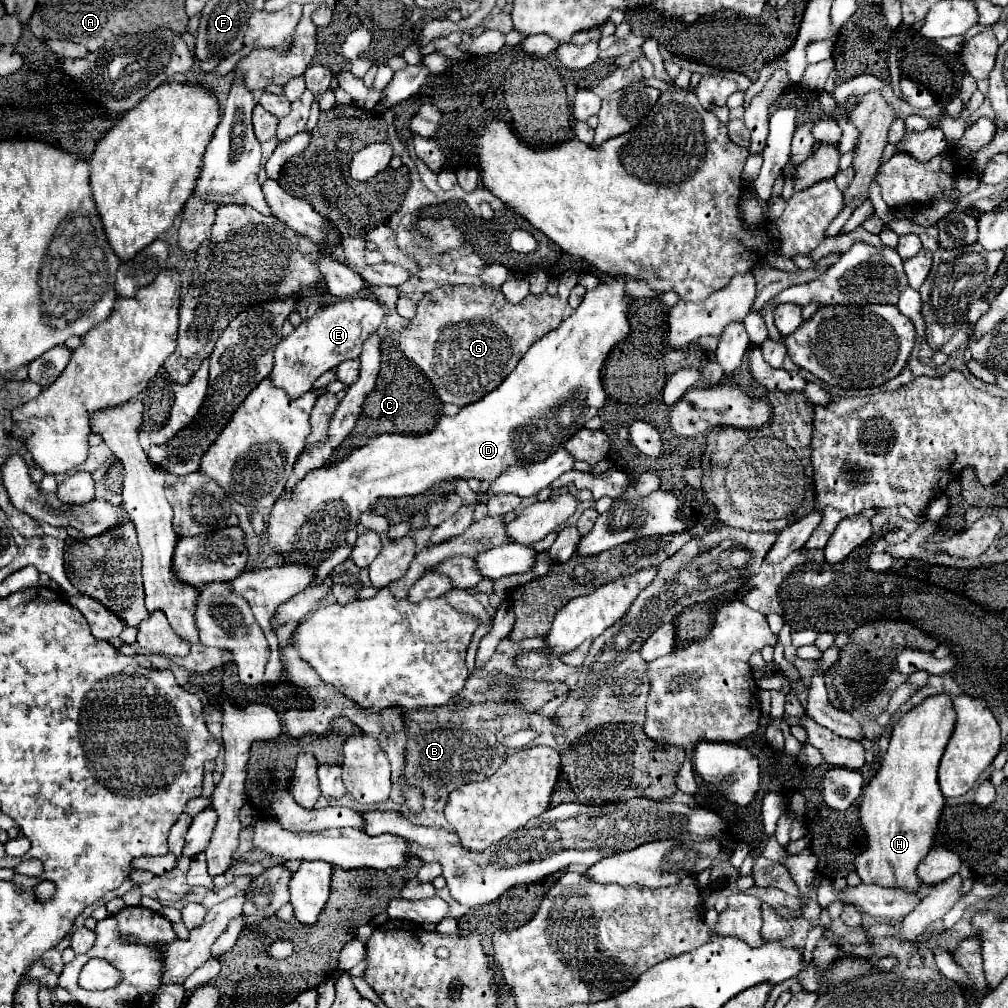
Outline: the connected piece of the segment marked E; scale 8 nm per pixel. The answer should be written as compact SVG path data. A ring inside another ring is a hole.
M356 296L354 300L338 300L316 310L312 318L302 322L290 336L276 346L276 360L270 380L284 388L288 396L298 398L314 386L314 380L336 368L344 360L358 358L362 344L374 334L384 318L384 306L378 300Z

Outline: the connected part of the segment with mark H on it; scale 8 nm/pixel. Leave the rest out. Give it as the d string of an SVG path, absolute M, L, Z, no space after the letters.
M948 692L928 696L894 724L890 746L880 760L880 770L866 784L862 796L860 820L868 836L866 850L856 858L856 872L862 882L910 890L918 888L916 866L932 848L944 808L936 772L954 724L956 712Z

